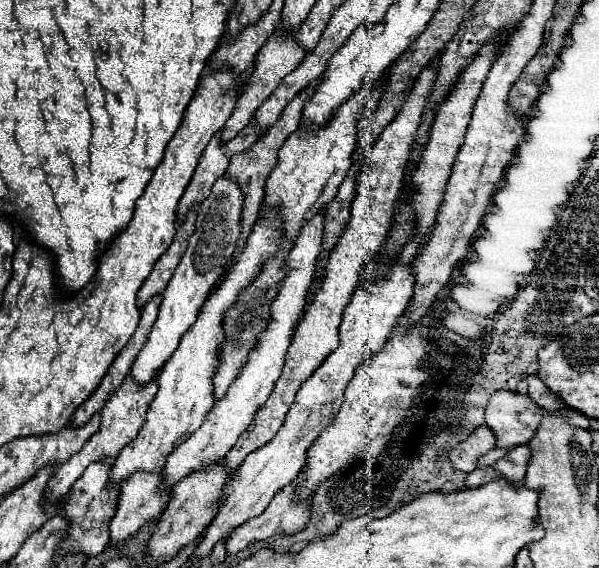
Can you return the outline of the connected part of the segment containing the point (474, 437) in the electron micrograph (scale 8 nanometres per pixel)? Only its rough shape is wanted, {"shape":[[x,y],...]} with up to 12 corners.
{"shape":[[488,427],[474,429],[468,439],[448,451],[454,469],[470,473],[478,457],[494,447]]}

